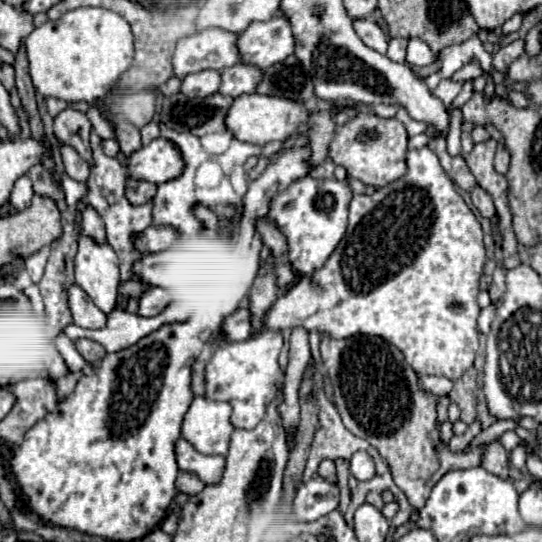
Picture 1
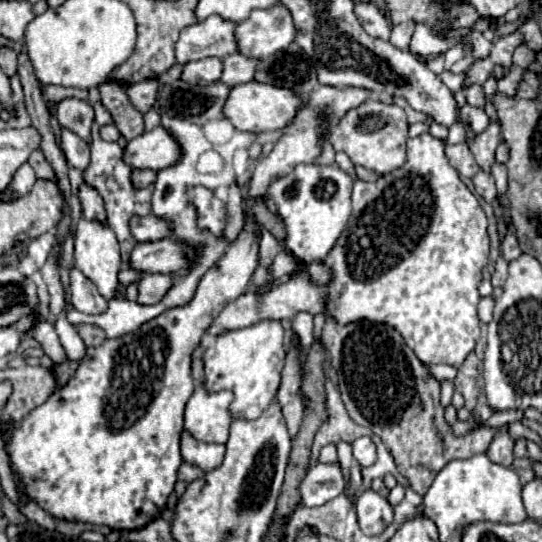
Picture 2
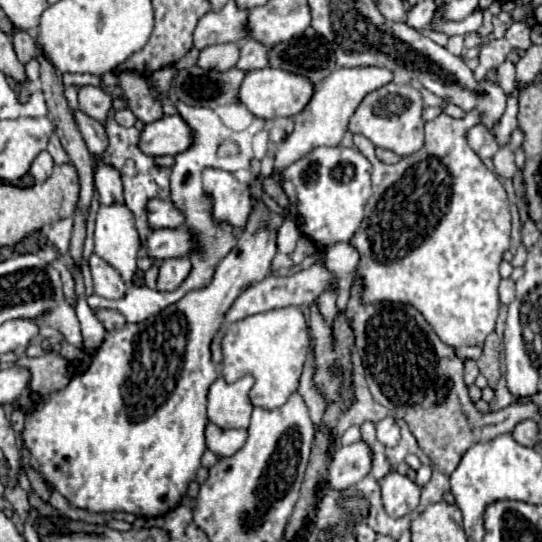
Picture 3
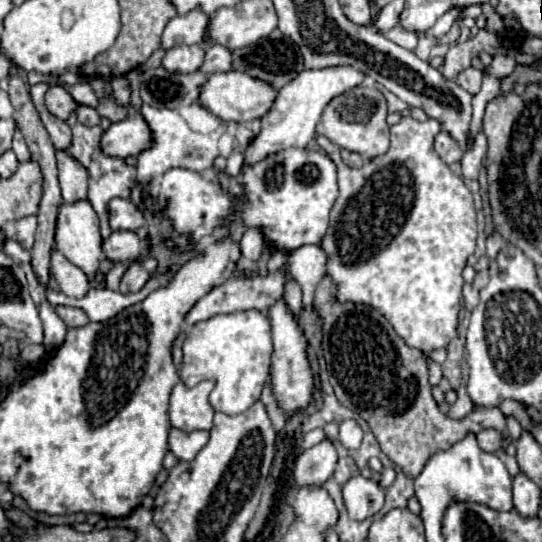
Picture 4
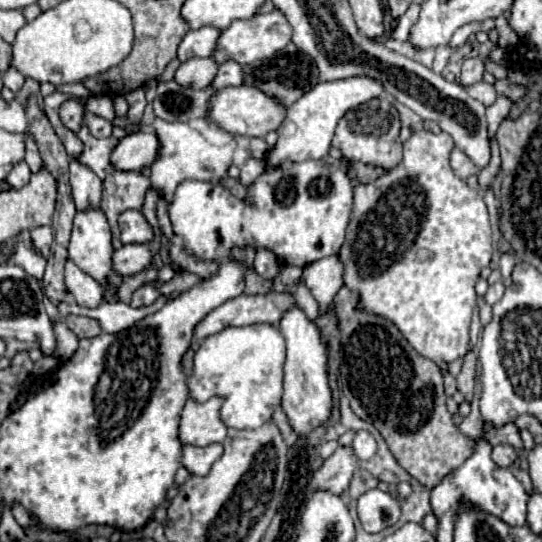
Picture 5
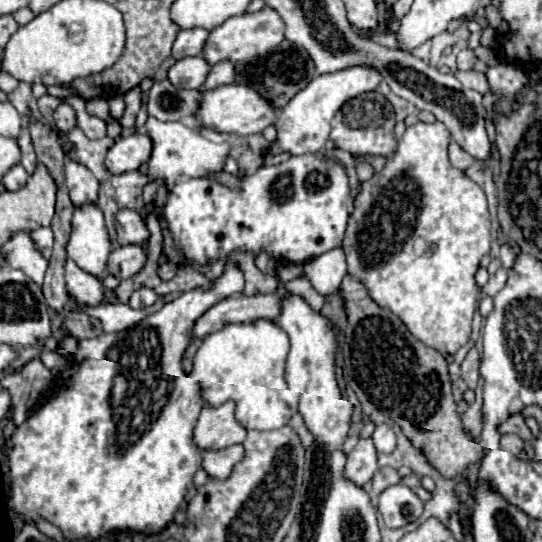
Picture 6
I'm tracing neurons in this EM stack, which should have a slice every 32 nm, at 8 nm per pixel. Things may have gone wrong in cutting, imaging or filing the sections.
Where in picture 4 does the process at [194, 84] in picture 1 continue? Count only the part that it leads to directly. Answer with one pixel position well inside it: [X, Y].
[185, 60]

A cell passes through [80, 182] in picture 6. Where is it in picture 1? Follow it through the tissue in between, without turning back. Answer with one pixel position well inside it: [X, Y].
[92, 224]

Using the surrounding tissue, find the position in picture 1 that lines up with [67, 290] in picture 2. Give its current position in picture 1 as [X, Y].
[64, 303]

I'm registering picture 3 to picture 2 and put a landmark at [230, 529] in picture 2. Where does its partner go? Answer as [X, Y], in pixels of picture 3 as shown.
[255, 514]

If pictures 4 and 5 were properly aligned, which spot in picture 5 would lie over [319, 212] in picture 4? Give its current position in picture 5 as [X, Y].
[333, 225]

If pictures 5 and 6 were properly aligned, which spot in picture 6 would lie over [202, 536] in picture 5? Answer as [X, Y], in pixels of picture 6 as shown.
[224, 537]

